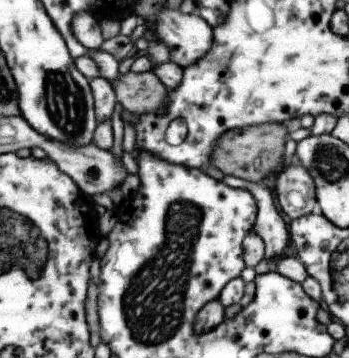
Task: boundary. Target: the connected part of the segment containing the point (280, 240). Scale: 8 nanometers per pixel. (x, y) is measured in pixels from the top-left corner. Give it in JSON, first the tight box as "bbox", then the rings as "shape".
{"bbox":[222,175,291,272],"shape":[[[225,175],[222,182],[231,188],[248,189],[256,199],[258,212],[254,223],[255,230],[264,241],[264,259],[271,272],[277,272],[278,262],[291,245],[288,224],[285,216],[275,208],[269,189],[262,183],[253,183],[234,175]]]}

